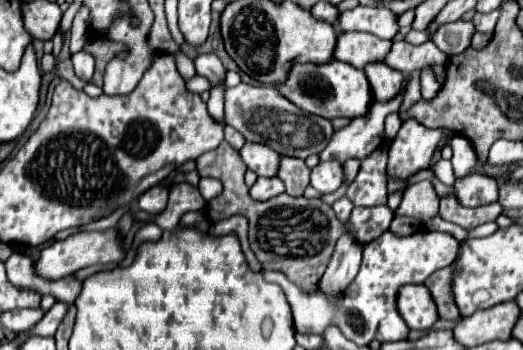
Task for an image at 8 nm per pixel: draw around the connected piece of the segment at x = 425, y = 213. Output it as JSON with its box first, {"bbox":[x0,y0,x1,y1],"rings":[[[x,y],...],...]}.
{"bbox":[397,181,439,223],"rings":[[[419,181],[408,185],[407,191],[402,195],[401,207],[397,209],[397,215],[411,215],[419,219],[421,223],[427,223],[438,215],[439,195],[431,181]]]}

